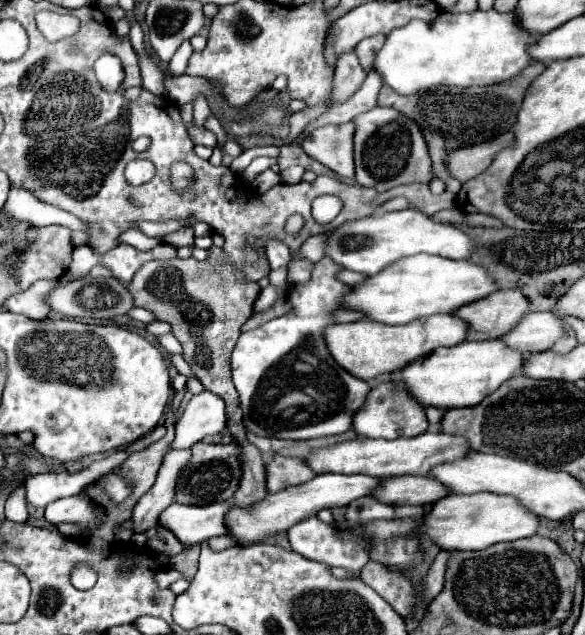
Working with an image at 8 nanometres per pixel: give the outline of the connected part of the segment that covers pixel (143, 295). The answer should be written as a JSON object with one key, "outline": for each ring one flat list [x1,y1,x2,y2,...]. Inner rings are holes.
{"outline":[[213,246,209,248,209,258,197,262,193,258,179,260,153,260,141,266,133,280,127,284,127,290,133,296,135,306,149,310,157,320,171,324,175,338,183,346,183,358,191,366,197,380,203,384,205,390,217,394,227,406,227,430,233,436,233,442,239,446,239,460,241,460,241,482,233,496,233,504,249,506,261,500,265,490,265,464,261,452,251,446,245,436,245,426,241,420,241,406,239,396,231,380,231,352,239,338,239,328,245,320,253,314,253,302,259,294,257,282,243,282,233,270,223,268,217,270,217,260,223,256,223,250]]}

